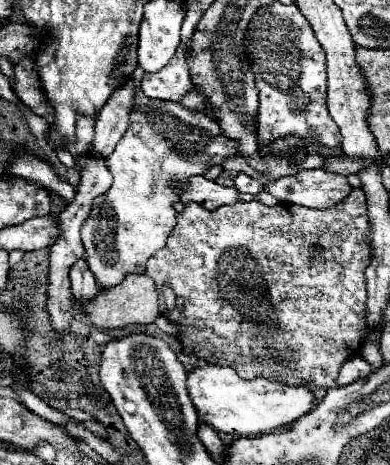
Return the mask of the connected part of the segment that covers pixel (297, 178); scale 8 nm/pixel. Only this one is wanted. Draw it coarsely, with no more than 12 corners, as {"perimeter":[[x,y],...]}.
{"perimeter":[[325,169],[265,185],[281,203],[329,209],[353,187]]}

